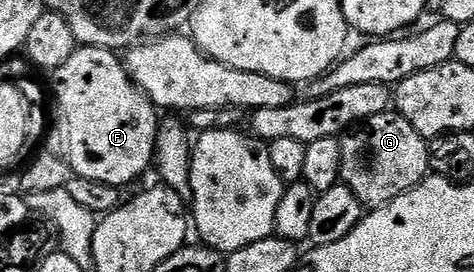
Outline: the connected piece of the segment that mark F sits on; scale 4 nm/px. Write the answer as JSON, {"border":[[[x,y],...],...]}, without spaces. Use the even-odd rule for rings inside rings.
{"border":[[[76,46],[69,61],[55,68],[53,78],[55,99],[59,102],[60,113],[63,114],[67,160],[78,178],[101,181],[105,185],[123,189],[126,188],[126,183],[145,174],[147,167],[149,171],[155,157],[155,138],[159,132],[161,115],[155,104],[131,80],[124,60],[116,52],[110,51],[108,47]]]}

